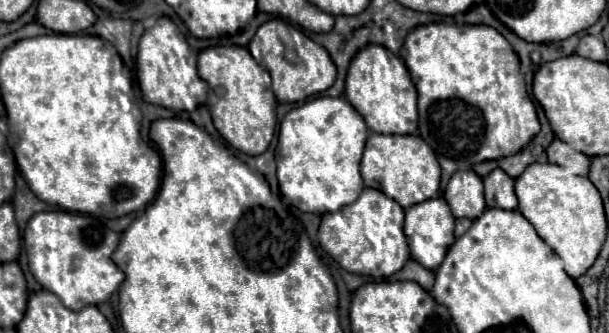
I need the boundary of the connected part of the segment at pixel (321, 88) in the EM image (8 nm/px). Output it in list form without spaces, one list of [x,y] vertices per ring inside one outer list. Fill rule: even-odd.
[[[273,18],[273,20],[265,22],[255,34],[255,44],[261,46],[263,66],[271,74],[271,80],[273,80],[271,88],[273,88],[279,102],[303,102],[313,94],[325,92],[335,82],[337,70],[335,70],[335,64],[329,58],[329,52],[323,46],[315,44],[311,38],[307,38],[299,28],[283,22],[281,18]],[[277,28],[287,28],[287,32],[293,40],[295,60],[287,54],[287,46],[283,44],[281,36],[277,34]]]

